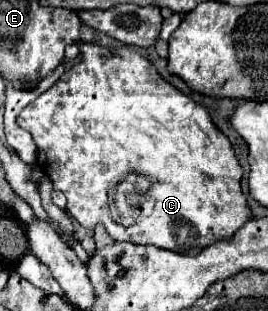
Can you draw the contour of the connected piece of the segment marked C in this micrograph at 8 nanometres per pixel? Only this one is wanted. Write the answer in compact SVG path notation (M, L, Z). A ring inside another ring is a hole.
M80 44L80 50L82 50L82 62L76 64L70 72L64 72L62 78L52 88L42 92L32 104L28 104L16 116L16 124L32 134L32 138L38 146L38 166L54 182L54 190L60 190L66 196L68 212L72 214L72 218L76 222L80 222L84 228L94 228L96 224L104 224L106 232L114 240L150 244L150 246L166 248L166 250L186 254L186 256L196 256L206 246L210 246L218 240L230 240L244 222L252 220L252 212L250 212L250 208L246 204L246 196L242 194L242 188L240 188L242 166L236 160L236 154L234 154L234 148L232 148L230 140L214 126L214 122L212 122L210 114L206 112L206 108L202 108L192 98L184 96L182 92L172 88L168 82L164 82L160 78L160 74L156 72L156 68L152 66L152 62L148 62L136 48L126 48L124 46L120 50L108 50L108 48L94 46L94 44ZM138 176L148 178L146 192L144 192L144 184L138 184ZM118 184L126 184L124 194L114 194Z

